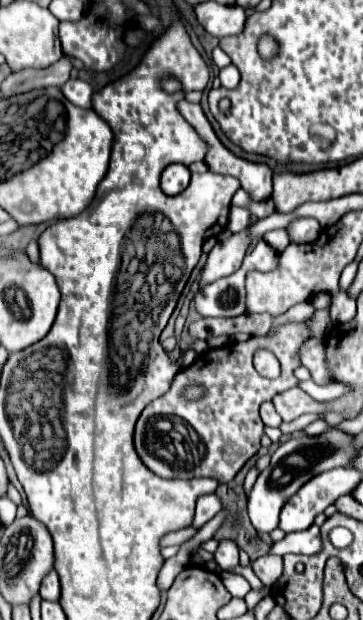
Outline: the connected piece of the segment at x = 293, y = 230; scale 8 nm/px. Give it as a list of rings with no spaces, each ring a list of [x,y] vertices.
[[[298,218],[288,226],[292,242],[312,242],[320,234],[320,224],[314,218]]]

